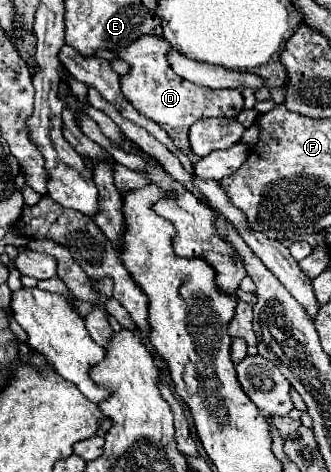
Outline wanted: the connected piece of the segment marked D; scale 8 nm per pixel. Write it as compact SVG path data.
M144 35L130 47L118 51L120 59L124 59L132 67L132 71L122 77L122 93L140 113L168 127L188 129L200 119L236 117L244 109L244 99L238 89L206 89L174 75L174 71L170 71L170 65L166 63L166 47L170 47L166 39L160 39L156 35Z

